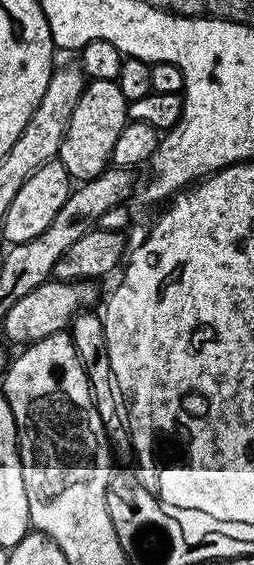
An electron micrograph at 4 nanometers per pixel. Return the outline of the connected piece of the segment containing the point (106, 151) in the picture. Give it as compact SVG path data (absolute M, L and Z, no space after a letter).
M89 80L81 97L71 110L71 118L61 139L59 159L74 181L84 182L95 178L110 167L115 138L127 122L127 101L116 80Z

